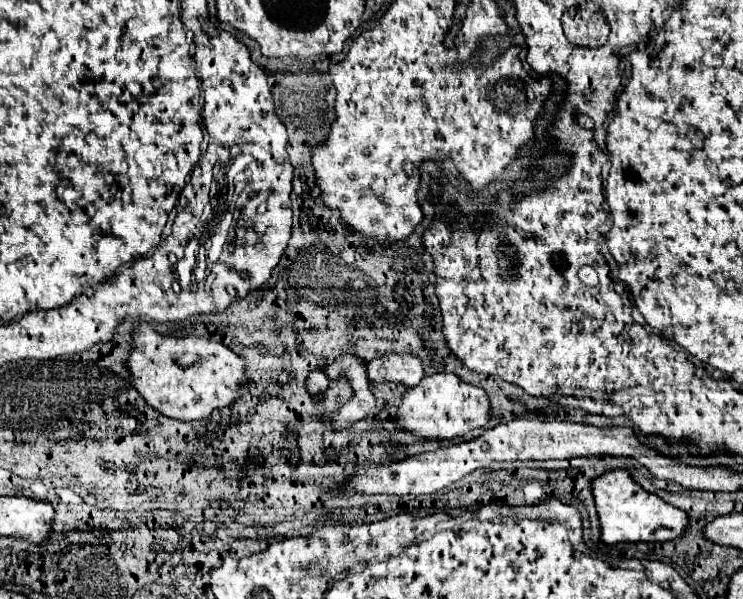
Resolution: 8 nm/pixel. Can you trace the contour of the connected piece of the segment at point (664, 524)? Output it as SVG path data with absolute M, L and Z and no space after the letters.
M624 469L604 471L592 479L592 495L600 519L600 541L612 543L636 543L636 541L670 541L686 531L688 517L684 511L672 507L660 497L640 489L640 485Z

